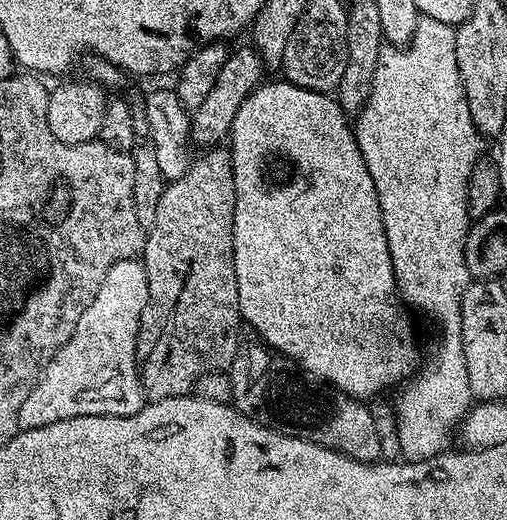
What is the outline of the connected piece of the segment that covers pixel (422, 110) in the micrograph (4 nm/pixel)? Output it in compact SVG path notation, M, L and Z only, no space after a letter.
M418 17L408 46L386 45L382 49L371 80L371 92L365 106L356 115L357 122L355 118L359 152L363 152L365 167L367 172L371 172L375 184L398 295L406 307L417 309L437 322L437 330L441 333L441 339L425 366L425 374L418 373L412 381L402 385L401 395L395 401L399 448L401 458L407 462L431 460L442 453L448 447L445 445L449 442L449 433L458 429L474 401L467 380L467 360L463 356L461 301L471 281L465 263L465 234L471 225L469 177L474 166L478 165L477 153L481 150L482 139L471 120L471 108L467 108L463 84L459 80L459 64L455 64L456 35L454 27L439 20Z

